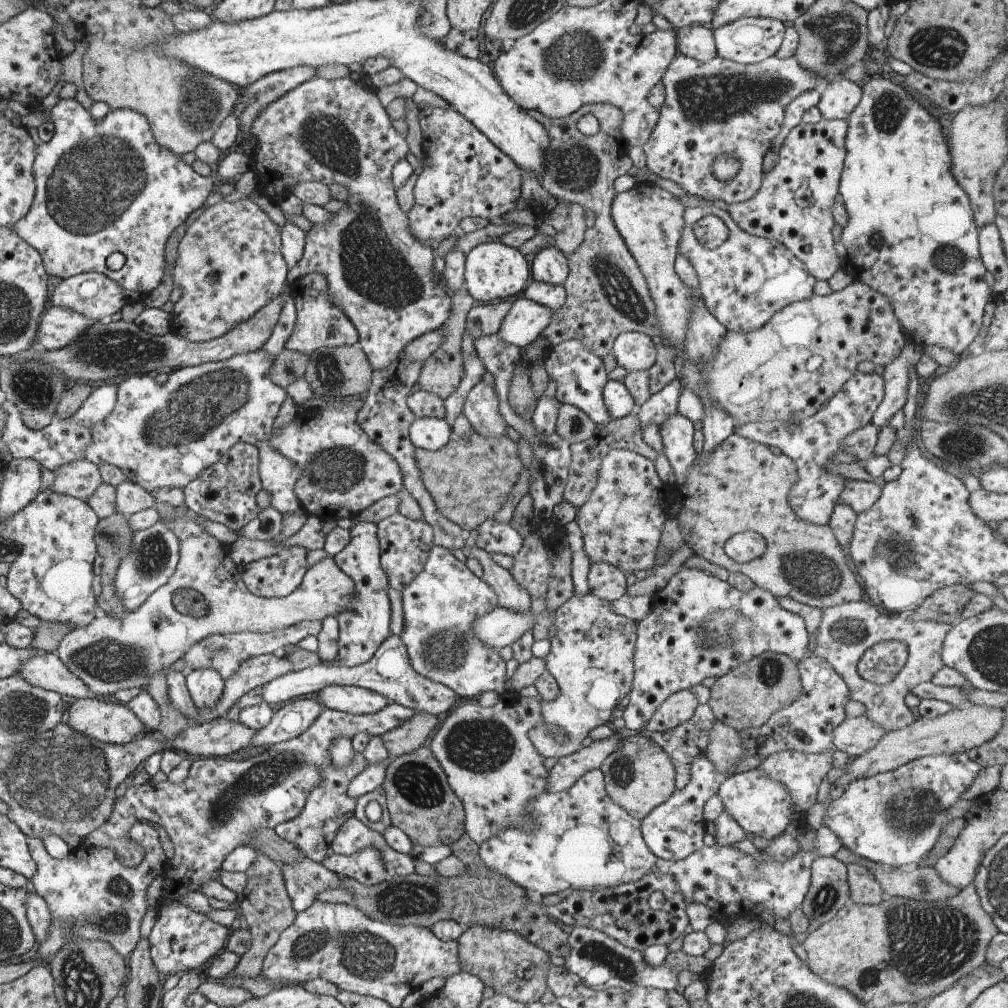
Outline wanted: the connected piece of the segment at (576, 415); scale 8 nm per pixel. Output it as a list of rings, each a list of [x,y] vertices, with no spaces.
[[[564,403],[560,406],[555,432],[568,443],[582,443],[595,437],[599,427],[576,406]]]

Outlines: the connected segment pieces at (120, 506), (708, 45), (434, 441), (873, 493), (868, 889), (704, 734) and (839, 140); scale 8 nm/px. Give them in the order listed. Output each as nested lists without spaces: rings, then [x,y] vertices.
[[[131,481],[122,482],[115,488],[115,492],[117,513],[126,517],[158,506],[150,492]]]
[[[693,25],[676,30],[677,52],[706,63],[717,56],[714,32],[710,26]]]
[[[421,417],[410,426],[409,436],[414,447],[438,451],[452,438],[452,428],[445,419]]]
[[[846,479],[837,502],[848,504],[858,514],[872,508],[880,498],[880,494],[882,494],[882,488],[874,482]]]
[[[848,864],[847,876],[851,901],[857,905],[878,905],[882,902],[883,890],[866,867]]]
[[[710,703],[699,704],[688,722],[669,732],[650,734],[651,740],[670,755],[675,769],[675,789],[684,789],[692,780],[692,760],[707,754],[708,732],[712,732],[717,720]]]
[[[822,118],[818,123],[802,122],[798,124],[786,136],[779,151],[778,163],[769,172],[766,172],[764,180],[761,181],[761,188],[756,195],[742,204],[728,205],[728,214],[742,230],[784,244],[784,247],[788,248],[804,264],[808,273],[816,280],[828,281],[840,269],[840,258],[836,254],[832,235],[832,228],[836,224],[832,206],[839,194],[847,129],[846,119],[826,120]]]

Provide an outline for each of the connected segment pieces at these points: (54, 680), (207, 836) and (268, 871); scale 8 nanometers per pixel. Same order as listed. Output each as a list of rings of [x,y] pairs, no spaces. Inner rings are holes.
[[[42,652],[31,659],[26,658],[20,667],[20,673],[30,684],[59,692],[62,696],[77,699],[98,698],[97,694],[60,660],[56,652]]]
[[[388,703],[375,713],[367,715],[351,715],[334,709],[324,710],[316,720],[300,736],[292,740],[270,745],[264,752],[246,760],[232,760],[230,757],[199,757],[192,758],[188,776],[179,785],[170,781],[163,781],[158,786],[152,783],[128,786],[123,797],[116,800],[108,820],[103,822],[92,834],[85,836],[82,844],[94,845],[112,849],[117,860],[131,868],[136,868],[145,856],[143,845],[130,843],[129,832],[135,822],[149,820],[162,825],[174,844],[174,856],[169,860],[169,867],[164,871],[164,886],[162,896],[155,908],[157,919],[148,936],[151,959],[160,974],[183,974],[186,971],[207,966],[210,958],[224,948],[228,938],[228,928],[216,923],[204,913],[197,913],[183,904],[188,891],[201,890],[207,880],[216,878],[220,864],[230,851],[240,845],[250,845],[249,842],[262,830],[262,828],[276,828],[279,824],[295,819],[303,812],[312,791],[323,782],[321,771],[328,765],[328,746],[331,746],[339,737],[351,739],[358,733],[373,736],[382,736],[384,733],[398,728],[417,712],[414,709]]]
[[[258,850],[256,852],[256,860],[245,872],[248,890],[244,892],[236,906],[242,914],[240,923],[251,930],[253,941],[250,948],[241,956],[233,973],[222,980],[222,984],[228,987],[240,987],[244,980],[260,978],[261,966],[266,953],[295,919],[296,912],[288,896],[280,865],[268,855]]]

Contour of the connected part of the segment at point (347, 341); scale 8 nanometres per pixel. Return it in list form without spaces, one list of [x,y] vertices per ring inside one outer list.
[[[314,272],[299,277],[288,288],[295,301],[297,320],[294,331],[286,340],[285,349],[311,356],[316,350],[323,347],[339,348],[347,345],[358,345],[359,335],[356,328],[343,309],[334,304],[328,291],[326,276],[323,273]]]

